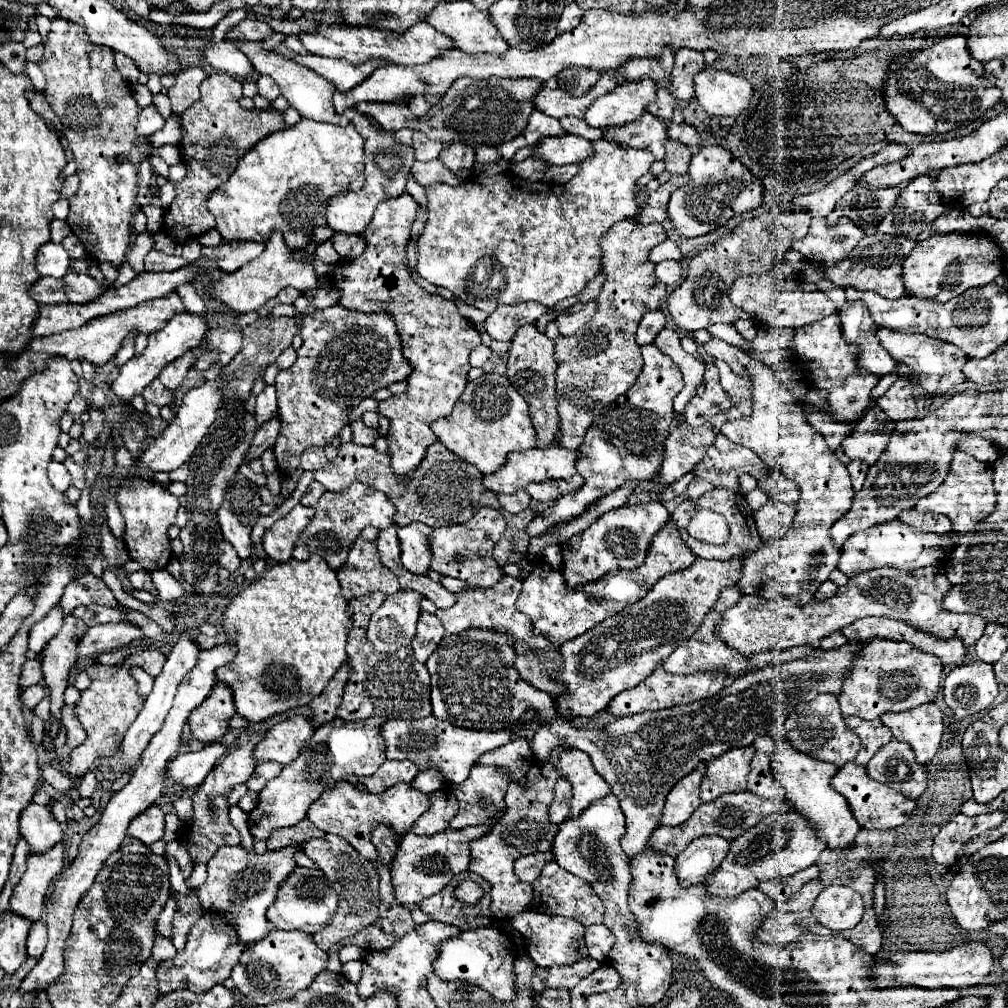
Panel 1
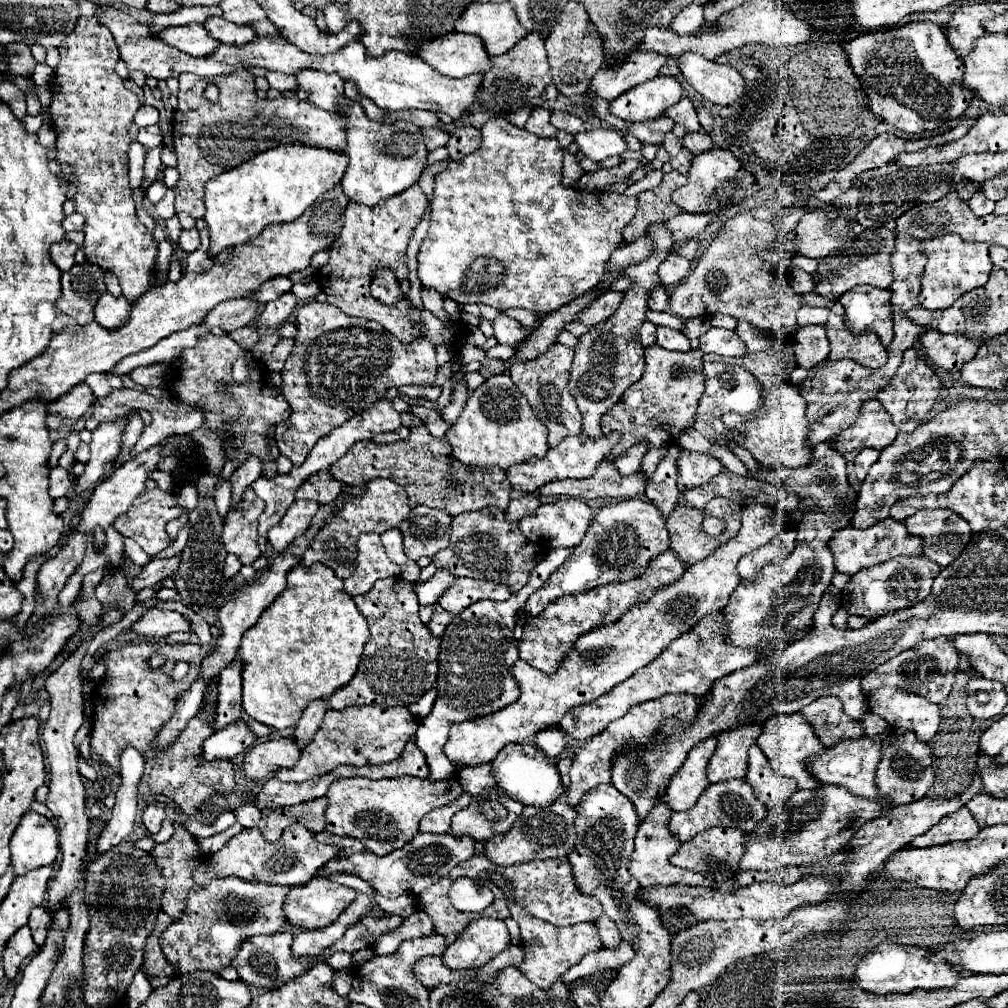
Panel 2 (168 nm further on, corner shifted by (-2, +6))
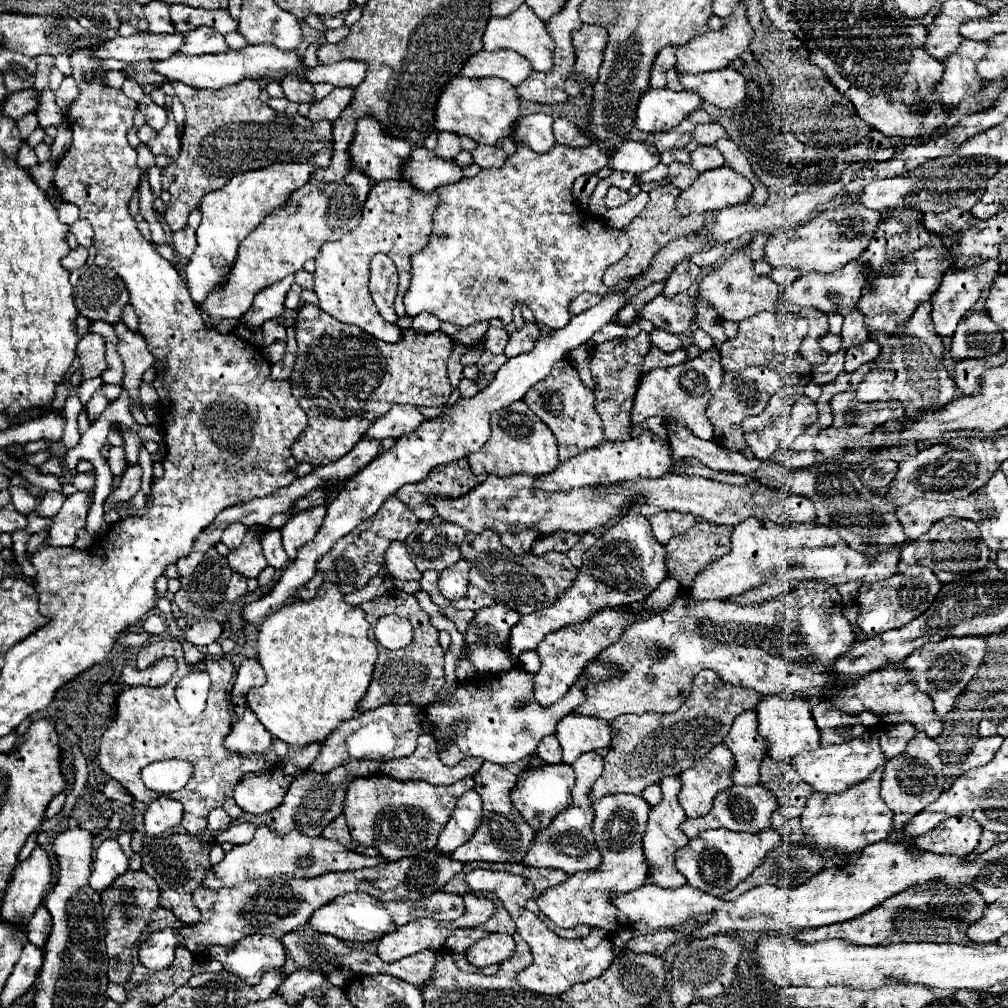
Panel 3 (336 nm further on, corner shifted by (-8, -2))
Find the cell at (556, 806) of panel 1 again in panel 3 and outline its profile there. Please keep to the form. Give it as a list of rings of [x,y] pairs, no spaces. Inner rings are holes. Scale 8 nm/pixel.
[[[701,670],[693,678],[693,688],[679,710],[671,714],[623,714],[613,720],[615,746],[605,754],[603,774],[595,780],[589,800],[627,792],[639,794],[645,786],[659,782],[665,776],[679,776],[685,768],[701,760],[715,744],[721,744],[729,734],[739,712],[753,710],[753,690],[725,684],[711,670]]]

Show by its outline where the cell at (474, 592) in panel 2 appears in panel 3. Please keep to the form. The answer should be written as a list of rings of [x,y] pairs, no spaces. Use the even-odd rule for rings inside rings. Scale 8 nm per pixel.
[[[469,586],[467,594],[465,594],[461,600],[455,600],[455,602],[453,602],[453,606],[455,606],[457,610],[469,608],[469,610],[473,610],[473,612],[479,612],[481,608],[493,606],[493,604],[495,604],[495,600],[493,600],[491,596],[487,596],[485,592],[481,592],[479,588],[475,588],[475,586]]]

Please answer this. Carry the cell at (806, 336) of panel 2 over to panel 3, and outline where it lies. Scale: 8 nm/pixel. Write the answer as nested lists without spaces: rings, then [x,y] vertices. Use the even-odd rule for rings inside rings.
[[[827,333],[819,338],[819,344],[828,354],[836,353],[841,347],[841,334]]]

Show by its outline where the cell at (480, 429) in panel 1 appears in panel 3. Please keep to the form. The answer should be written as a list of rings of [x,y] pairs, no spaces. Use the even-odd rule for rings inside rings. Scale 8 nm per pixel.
[[[519,400],[509,404],[509,408],[501,408],[491,416],[491,430],[493,434],[485,442],[479,452],[469,456],[469,466],[475,474],[497,474],[497,476],[511,476],[511,474],[549,474],[559,464],[557,460],[557,438],[537,416],[531,408]]]

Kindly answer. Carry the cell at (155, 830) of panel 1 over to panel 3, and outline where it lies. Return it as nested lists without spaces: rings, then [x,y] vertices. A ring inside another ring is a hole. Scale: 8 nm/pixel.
[[[167,796],[157,798],[145,810],[145,832],[149,836],[161,836],[163,832],[179,826],[183,816],[183,806]]]

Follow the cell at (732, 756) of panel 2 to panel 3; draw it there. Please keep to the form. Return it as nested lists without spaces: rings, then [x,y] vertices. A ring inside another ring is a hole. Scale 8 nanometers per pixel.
[[[747,710],[743,714],[739,714],[731,726],[731,732],[725,738],[725,744],[729,746],[729,750],[733,752],[733,772],[731,772],[731,780],[733,784],[739,786],[753,786],[759,782],[759,766],[761,760],[767,756],[767,742],[763,740],[763,736],[759,736],[757,732],[757,720],[755,720],[755,712]]]

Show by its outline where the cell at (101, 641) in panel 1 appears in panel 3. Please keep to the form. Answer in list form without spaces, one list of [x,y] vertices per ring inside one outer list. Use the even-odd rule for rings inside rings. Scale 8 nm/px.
[[[201,620],[191,624],[191,628],[185,630],[185,640],[195,646],[209,646],[211,642],[217,642],[221,636],[223,626],[215,620]]]

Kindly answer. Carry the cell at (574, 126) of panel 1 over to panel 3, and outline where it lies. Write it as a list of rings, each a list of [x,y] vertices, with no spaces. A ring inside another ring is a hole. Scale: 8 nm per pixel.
[[[555,118],[553,124],[555,140],[559,144],[571,144],[571,146],[589,146],[593,142],[593,136],[585,134],[577,124],[573,124],[567,118]]]

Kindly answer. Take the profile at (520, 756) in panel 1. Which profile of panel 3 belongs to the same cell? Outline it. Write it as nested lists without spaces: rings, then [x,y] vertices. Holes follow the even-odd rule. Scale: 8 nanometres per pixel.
[[[547,764],[537,768],[521,770],[517,784],[513,786],[511,800],[519,814],[527,820],[527,824],[535,830],[543,830],[551,824],[551,820],[571,804],[571,788],[575,784],[575,774],[567,764]]]

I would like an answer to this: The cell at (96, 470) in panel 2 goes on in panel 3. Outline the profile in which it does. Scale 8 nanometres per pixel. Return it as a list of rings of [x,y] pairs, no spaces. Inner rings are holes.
[[[83,490],[67,496],[63,508],[53,518],[47,544],[51,546],[71,546],[77,540],[77,530],[85,528],[85,516],[89,510],[89,498],[93,490]]]

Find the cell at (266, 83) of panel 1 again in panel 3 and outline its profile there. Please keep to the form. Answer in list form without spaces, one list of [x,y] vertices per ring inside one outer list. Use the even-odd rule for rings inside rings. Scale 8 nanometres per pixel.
[[[287,74],[281,80],[281,88],[285,92],[285,98],[291,102],[311,102],[313,100],[313,86],[305,80],[297,80],[291,74]]]

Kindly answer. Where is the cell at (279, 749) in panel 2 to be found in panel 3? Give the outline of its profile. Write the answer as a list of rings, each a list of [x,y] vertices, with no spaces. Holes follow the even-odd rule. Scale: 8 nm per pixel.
[[[275,766],[255,776],[243,778],[235,788],[235,802],[241,810],[251,814],[263,814],[281,804],[293,776],[285,776],[283,768]]]

